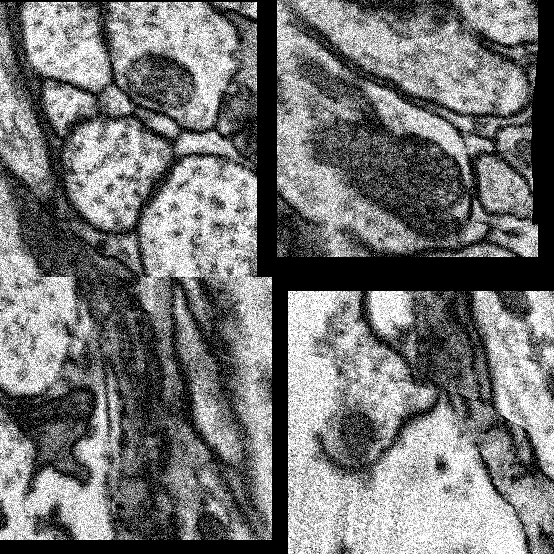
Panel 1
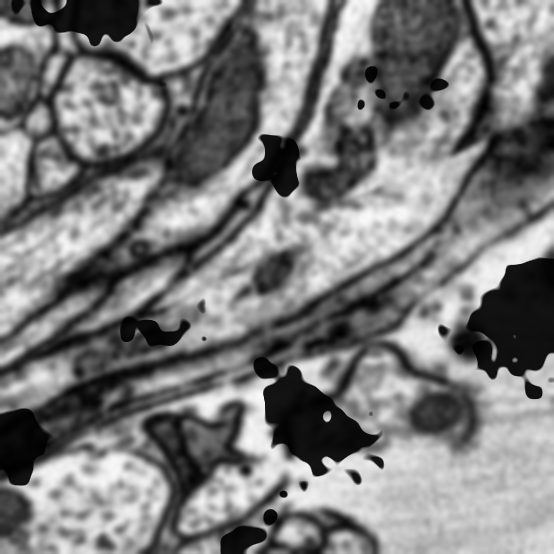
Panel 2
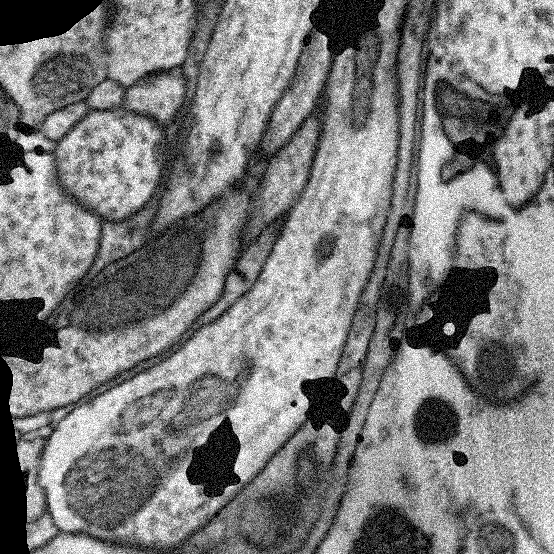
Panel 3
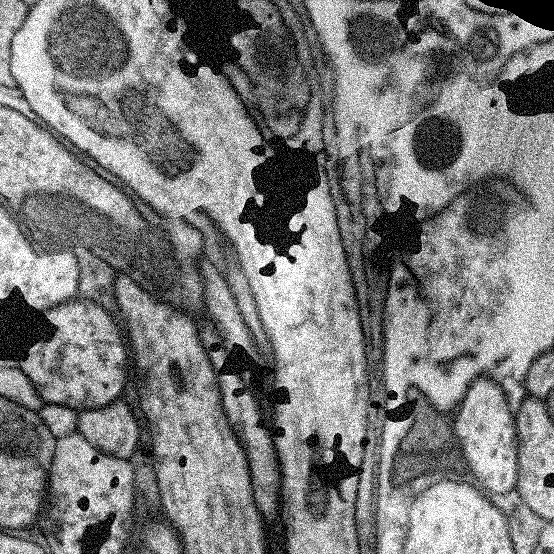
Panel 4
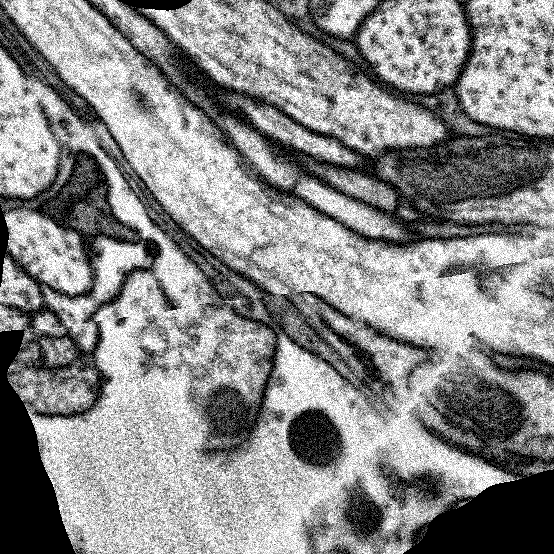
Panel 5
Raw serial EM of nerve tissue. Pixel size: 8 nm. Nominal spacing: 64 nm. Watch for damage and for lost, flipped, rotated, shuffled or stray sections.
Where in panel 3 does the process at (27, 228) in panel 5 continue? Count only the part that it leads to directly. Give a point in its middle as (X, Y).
(527, 148)

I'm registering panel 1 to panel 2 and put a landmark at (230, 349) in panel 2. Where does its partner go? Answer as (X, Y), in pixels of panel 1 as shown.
(145, 479)

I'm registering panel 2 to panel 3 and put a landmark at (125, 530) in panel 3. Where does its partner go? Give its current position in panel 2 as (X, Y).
(465, 31)

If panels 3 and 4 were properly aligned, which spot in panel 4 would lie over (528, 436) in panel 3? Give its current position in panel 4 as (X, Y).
(529, 142)

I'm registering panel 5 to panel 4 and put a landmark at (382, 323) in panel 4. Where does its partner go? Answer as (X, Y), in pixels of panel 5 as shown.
(201, 270)

